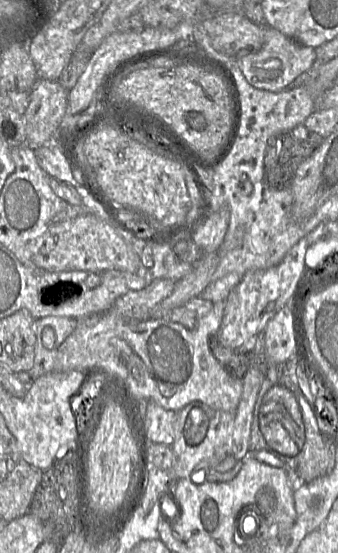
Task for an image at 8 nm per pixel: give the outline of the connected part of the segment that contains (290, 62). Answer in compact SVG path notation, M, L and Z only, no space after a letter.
M265 25L265 41L262 45L262 47L256 51L251 51L248 53L243 54L242 56L240 56L240 58L237 60L237 65L238 67L241 69L241 71L243 72L243 75L245 76L246 80L254 87L258 88L258 89L262 89L262 90L266 90L266 91L270 91L270 92L280 92L283 91L287 88L297 88L297 87L292 87L293 83L295 82L295 80L301 76L302 74L306 73L307 71L309 71L313 65L315 64L316 60L317 60L317 53L315 51L314 48L309 47L309 46L305 46L303 44L300 44L294 40L292 40L291 38L287 37L286 35L284 35L282 32L278 31L277 29Z

